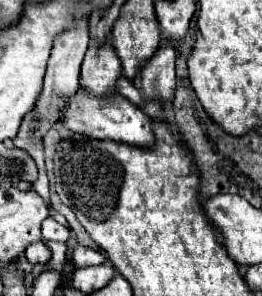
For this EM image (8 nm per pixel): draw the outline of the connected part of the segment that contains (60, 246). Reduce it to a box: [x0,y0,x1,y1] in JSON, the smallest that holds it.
[46,241,66,271]

